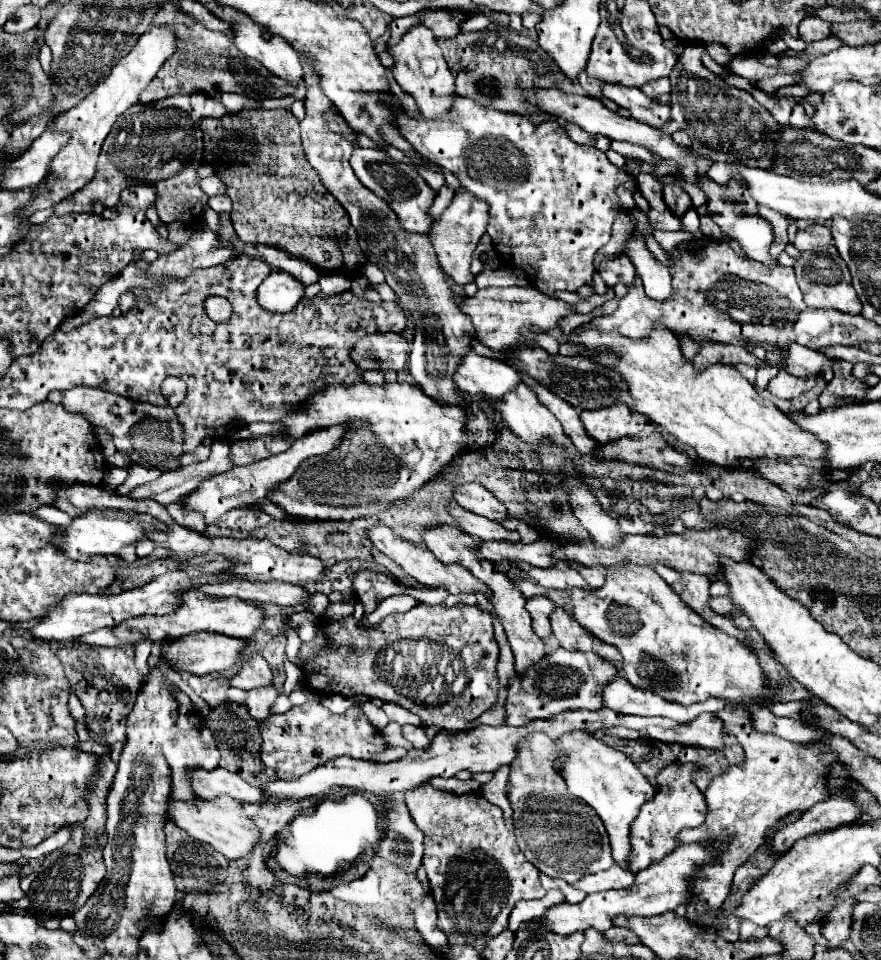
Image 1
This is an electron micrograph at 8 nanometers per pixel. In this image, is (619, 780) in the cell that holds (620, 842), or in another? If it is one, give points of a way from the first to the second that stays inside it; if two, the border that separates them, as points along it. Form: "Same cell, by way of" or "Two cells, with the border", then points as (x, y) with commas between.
Same cell, by way of (617, 811)

